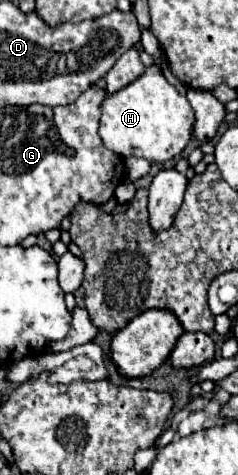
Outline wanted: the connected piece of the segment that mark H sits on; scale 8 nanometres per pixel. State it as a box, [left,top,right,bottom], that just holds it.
[99,64,195,162]

